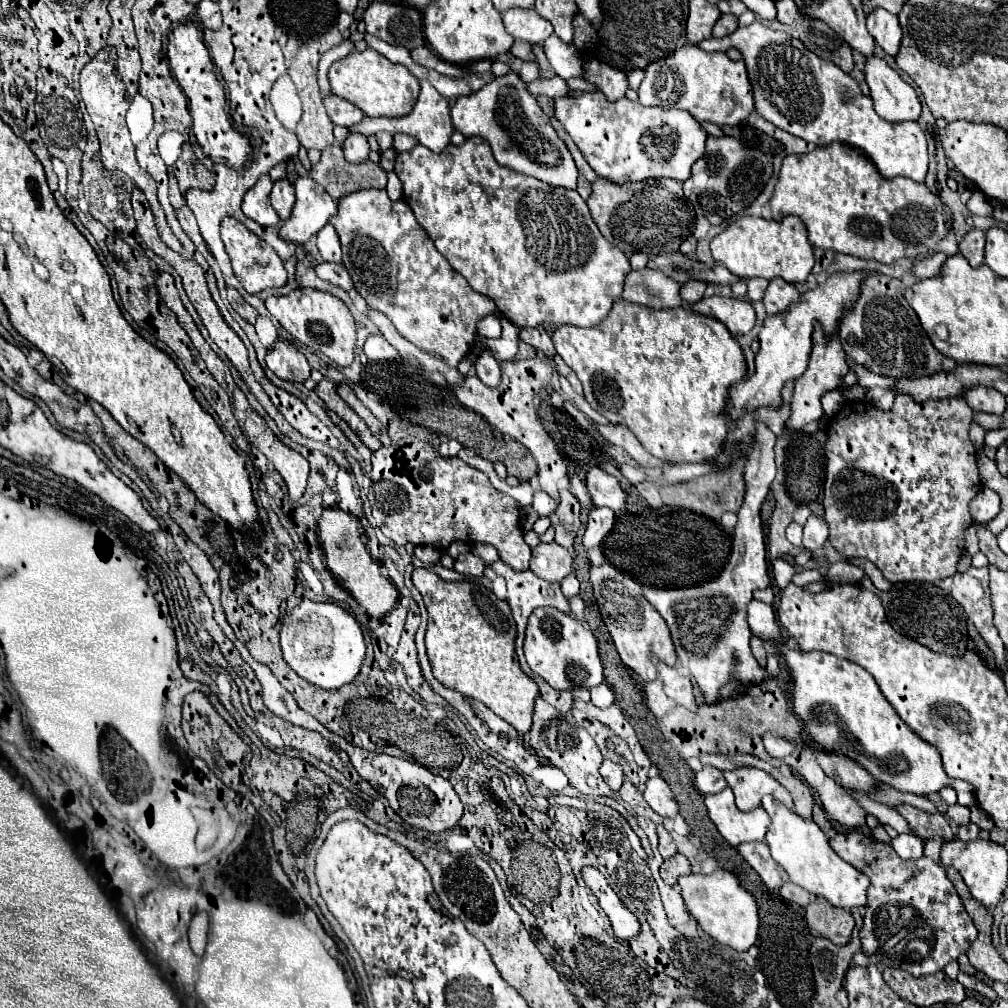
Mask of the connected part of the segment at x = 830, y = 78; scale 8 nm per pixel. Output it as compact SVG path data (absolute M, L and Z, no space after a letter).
M752 22L750 26L740 26L736 32L728 34L724 38L708 38L696 46L704 52L726 52L732 46L738 48L746 62L748 80L754 90L756 112L762 118L766 118L768 122L776 124L780 130L800 136L816 146L828 146L834 140L844 142L848 146L862 150L868 158L872 158L872 162L876 164L878 172L884 178L904 176L914 182L924 182L924 176L928 170L928 152L926 152L926 136L924 136L922 128L916 122L892 124L892 122L880 118L874 110L872 100L862 94L860 86L856 84L856 80L850 74L846 74L836 64L818 58L798 38L794 38L782 30L772 30L772 28L764 26L762 22Z

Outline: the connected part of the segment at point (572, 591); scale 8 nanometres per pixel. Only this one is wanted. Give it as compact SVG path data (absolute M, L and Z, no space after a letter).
M568 574L560 584L562 584L562 592L564 592L564 596L566 596L568 600L574 598L574 596L578 596L578 588L580 588L580 584L578 584L578 580L576 580L574 574Z

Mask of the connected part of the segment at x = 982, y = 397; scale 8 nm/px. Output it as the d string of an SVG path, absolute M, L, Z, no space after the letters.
M968 388L964 394L964 402L974 410L974 412L988 412L988 414L1002 414L1006 410L1004 396L996 392L994 388Z

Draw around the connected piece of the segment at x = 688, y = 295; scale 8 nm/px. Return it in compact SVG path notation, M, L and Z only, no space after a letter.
M690 280L682 286L680 290L680 296L686 304L696 304L702 296L704 296L704 290L706 290L706 282L702 280Z

